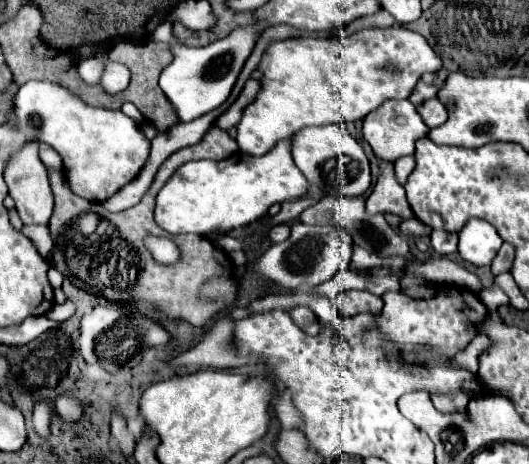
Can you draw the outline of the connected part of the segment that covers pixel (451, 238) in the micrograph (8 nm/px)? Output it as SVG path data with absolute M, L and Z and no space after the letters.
M433 231L431 233L431 245L439 255L455 253L457 241L459 241L459 237L455 233L447 233L447 231Z

